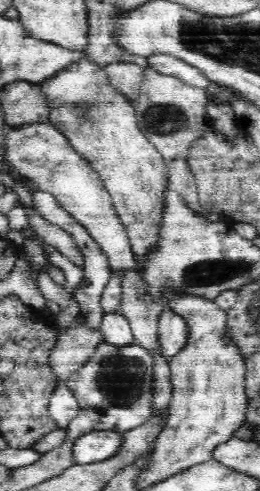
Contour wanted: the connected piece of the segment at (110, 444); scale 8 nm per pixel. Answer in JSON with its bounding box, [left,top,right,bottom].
[76,429,123,465]

